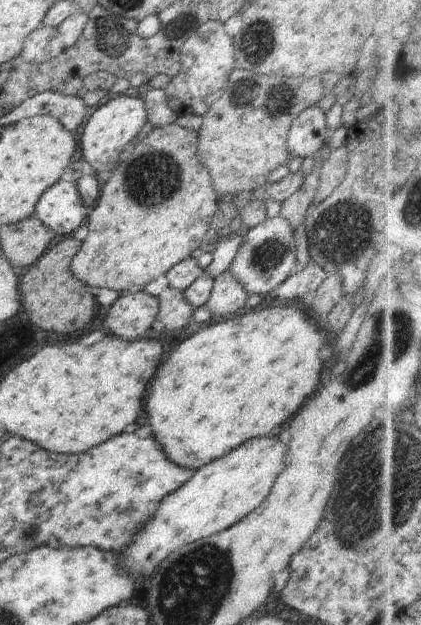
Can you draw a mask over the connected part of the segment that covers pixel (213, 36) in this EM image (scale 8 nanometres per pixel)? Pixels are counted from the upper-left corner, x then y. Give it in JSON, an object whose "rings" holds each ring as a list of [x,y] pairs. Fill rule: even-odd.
{"rings":[[[210,20],[203,23],[197,32],[185,41],[180,59],[180,73],[164,88],[169,105],[177,115],[196,114],[203,116],[213,101],[217,100],[229,82],[233,67],[235,67],[235,49],[233,38],[224,31],[224,23]]]}

